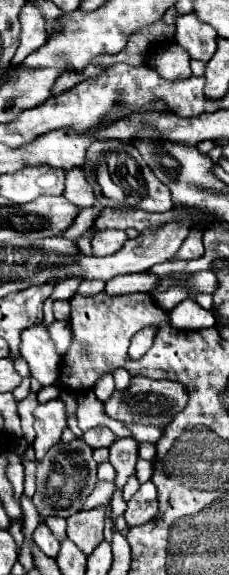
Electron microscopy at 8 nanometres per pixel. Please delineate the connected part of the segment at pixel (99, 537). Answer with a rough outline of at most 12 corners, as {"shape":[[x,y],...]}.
{"shape":[[110,504],[68,518],[68,538],[90,554],[104,540]]}

